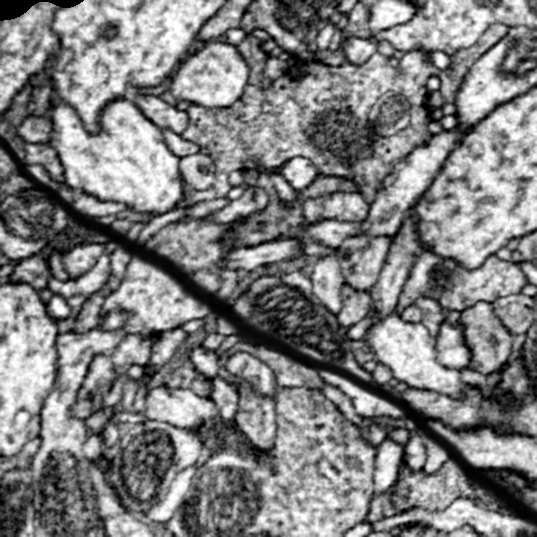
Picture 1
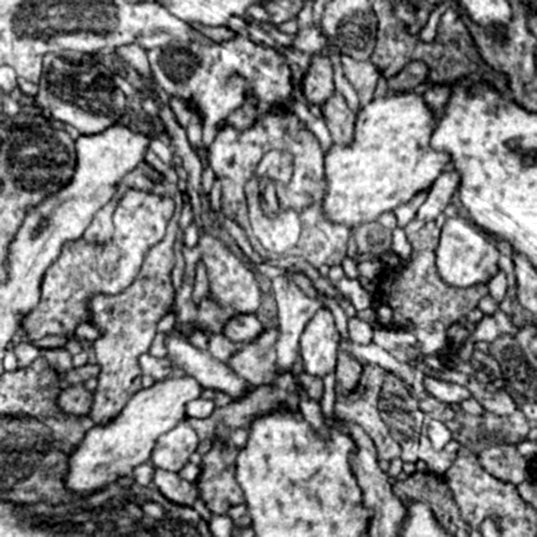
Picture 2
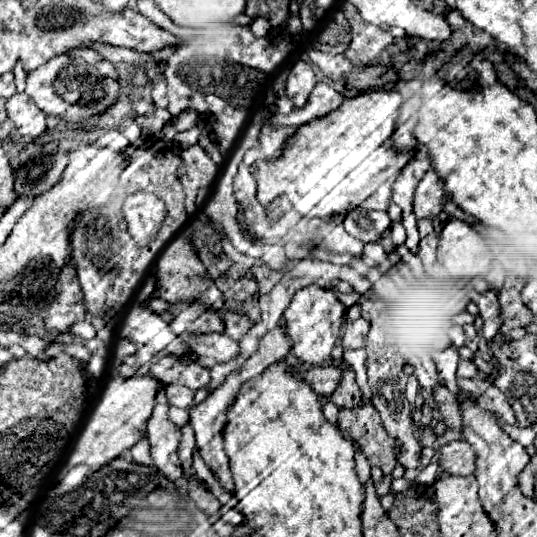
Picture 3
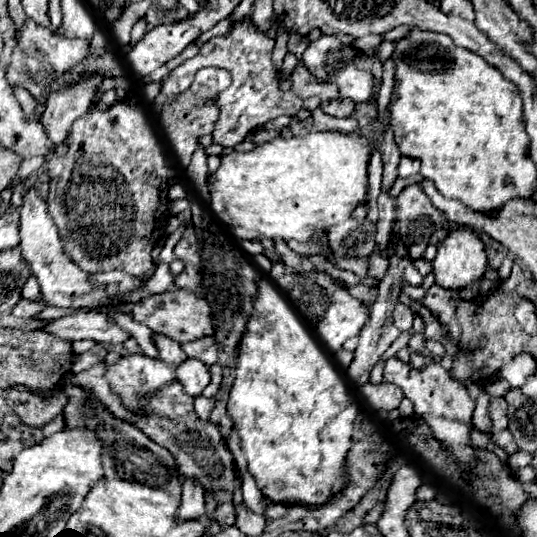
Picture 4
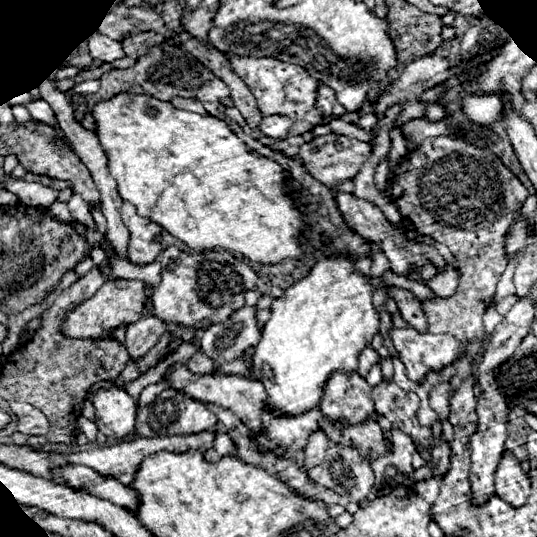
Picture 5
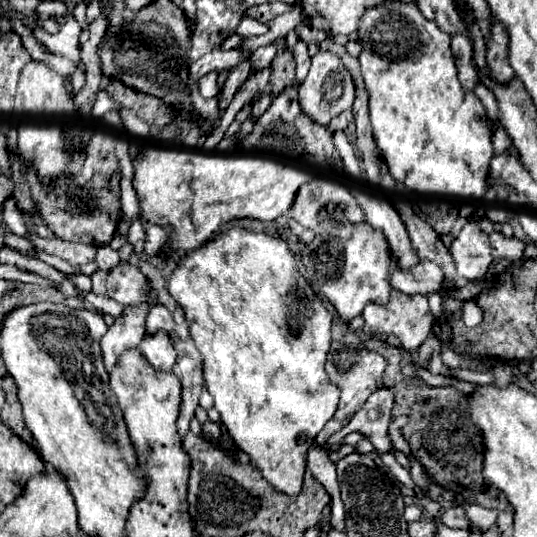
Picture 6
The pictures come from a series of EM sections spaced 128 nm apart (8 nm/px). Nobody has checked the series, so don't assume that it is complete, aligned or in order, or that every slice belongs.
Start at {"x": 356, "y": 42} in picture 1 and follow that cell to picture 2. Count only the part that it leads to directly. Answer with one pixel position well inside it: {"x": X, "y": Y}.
{"x": 450, "y": 393}

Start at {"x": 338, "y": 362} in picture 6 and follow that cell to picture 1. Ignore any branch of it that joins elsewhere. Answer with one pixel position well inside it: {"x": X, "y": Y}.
{"x": 300, "y": 171}

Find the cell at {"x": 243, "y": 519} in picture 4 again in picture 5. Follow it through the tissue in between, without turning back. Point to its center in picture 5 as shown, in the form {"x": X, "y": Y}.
{"x": 100, "y": 48}

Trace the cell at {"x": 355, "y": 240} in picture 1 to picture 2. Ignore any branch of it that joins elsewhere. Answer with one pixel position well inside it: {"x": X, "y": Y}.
{"x": 255, "y": 365}

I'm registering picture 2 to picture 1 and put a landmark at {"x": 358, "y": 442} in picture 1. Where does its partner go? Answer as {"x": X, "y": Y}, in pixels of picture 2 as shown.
{"x": 81, "y": 324}

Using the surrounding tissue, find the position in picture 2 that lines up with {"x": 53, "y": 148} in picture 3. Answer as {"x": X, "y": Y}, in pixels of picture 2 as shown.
{"x": 51, "y": 137}

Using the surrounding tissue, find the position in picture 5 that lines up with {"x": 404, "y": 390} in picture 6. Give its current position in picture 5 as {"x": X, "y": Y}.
{"x": 82, "y": 256}

